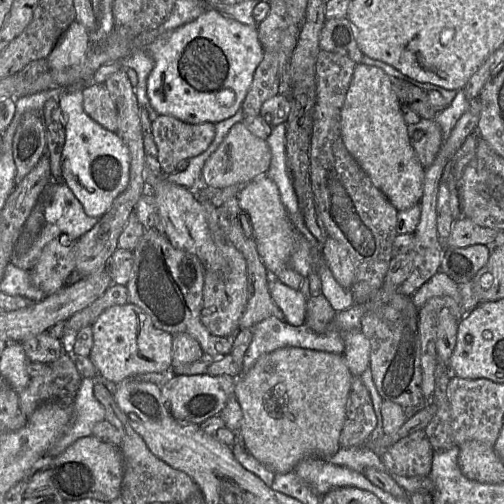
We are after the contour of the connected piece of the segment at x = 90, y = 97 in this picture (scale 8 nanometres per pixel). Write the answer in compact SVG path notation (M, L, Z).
M87 83L81 90L84 111L103 128L118 132L118 113L103 84Z

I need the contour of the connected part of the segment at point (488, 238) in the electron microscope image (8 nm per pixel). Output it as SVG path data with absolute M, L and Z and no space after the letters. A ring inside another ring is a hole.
M467 217L454 221L447 247L464 248L476 244L484 244L493 248L493 242L499 231L477 225Z

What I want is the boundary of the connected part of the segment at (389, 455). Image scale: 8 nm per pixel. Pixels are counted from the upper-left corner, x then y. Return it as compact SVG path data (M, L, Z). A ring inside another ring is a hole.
M423 429L389 447L381 459L389 473L406 477L426 477L431 471L434 454Z

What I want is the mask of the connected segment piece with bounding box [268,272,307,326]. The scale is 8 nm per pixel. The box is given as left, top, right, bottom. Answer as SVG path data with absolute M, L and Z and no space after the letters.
M268 272L268 288L273 302L284 314L284 320L292 326L306 324L306 299L299 290L272 278Z

